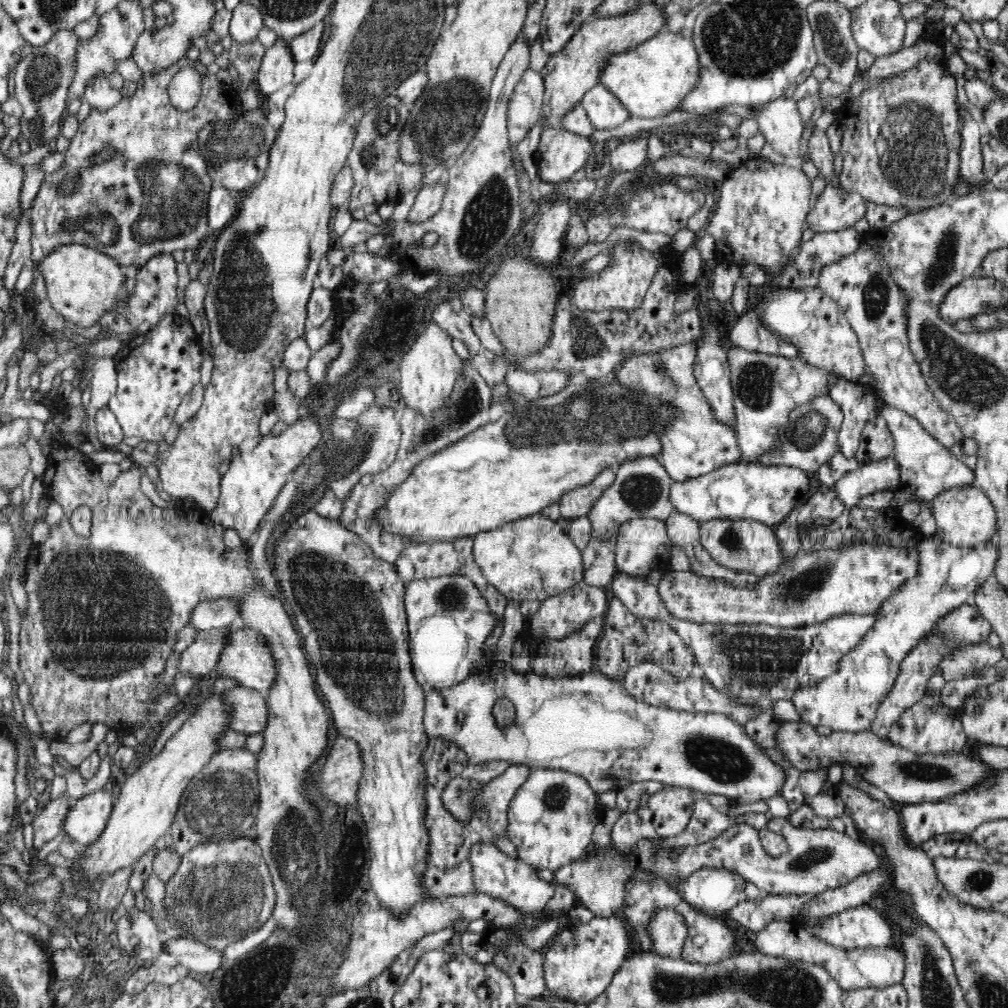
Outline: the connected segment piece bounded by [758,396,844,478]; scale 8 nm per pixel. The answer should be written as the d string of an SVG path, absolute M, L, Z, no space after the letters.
M822 396L814 400L812 404L794 408L788 418L788 426L784 428L784 448L780 454L763 454L759 455L758 462L766 466L794 466L801 467L802 470L808 471L814 478L817 476L818 468L825 462L829 462L834 456L834 452L839 450L838 434L841 424L844 422L842 410L832 398Z

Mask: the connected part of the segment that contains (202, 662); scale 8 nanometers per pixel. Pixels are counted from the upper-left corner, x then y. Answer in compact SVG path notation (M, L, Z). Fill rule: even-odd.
M231 628L198 631L194 642L181 652L178 671L187 671L200 678L210 670L215 670L219 652L225 645L225 634Z

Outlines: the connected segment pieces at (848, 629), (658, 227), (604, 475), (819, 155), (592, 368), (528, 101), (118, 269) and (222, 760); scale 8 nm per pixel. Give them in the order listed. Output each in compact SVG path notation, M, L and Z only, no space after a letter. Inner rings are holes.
M618 573L610 583L610 592L622 601L632 614L668 623L693 653L695 662L704 670L705 677L720 692L733 696L737 702L753 702L759 706L759 715L745 724L746 732L787 775L785 785L767 801L768 814L787 818L800 806L809 805L810 798L820 793L829 775L820 772L803 773L786 763L782 752L775 748L773 741L774 726L783 720L778 719L772 711L772 704L776 700L791 700L791 696L799 687L818 684L823 678L834 674L839 660L860 644L865 634L876 624L878 611L871 614L843 614L820 624L798 628L733 625L723 622L698 624L689 620L678 620L667 612L657 586L645 582L645 576Z
M670 182L647 186L643 190L636 191L630 197L624 210L614 209L614 212L610 212L610 214L597 211L588 216L584 224L589 242L592 242L592 244L604 242L614 226L626 226L626 228L640 230L640 232L662 232L662 234L668 234L670 238L674 238L678 234L678 230L687 227L688 218L704 206L705 193L705 188L685 191L678 187L676 183Z
M612 466L604 468L600 474L596 474L596 478L582 486L582 488L574 488L566 494L562 494L559 500L559 509L563 520L574 520L580 516L587 517L594 500L604 494L604 490L610 488L610 484L614 482L615 469Z
M811 120L804 122L805 127L813 128L813 135L806 142L809 156L816 168L824 176L827 186L833 186L832 182L834 182L836 176L834 175L834 166L832 165L833 153L830 149L830 144L828 144L828 137L826 137L822 130L816 130L815 123Z
M664 266L658 268L643 305L634 311L582 311L574 304L574 298L563 292L556 306L552 336L542 351L524 358L523 368L546 374L554 370L571 372L578 375L576 383L585 379L603 380L627 357L655 354L660 350L697 342L704 334L704 318L697 304L682 314L675 314L674 304L678 294L679 286L673 279L673 273Z
M526 70L509 98L507 136L514 149L541 118L545 102L544 77L538 71Z
M62 243L54 247L39 261L38 270L46 281L47 298L56 313L84 329L92 327L103 316L125 283L123 266L110 255L82 243Z
M244 747L218 750L185 788L170 828L174 850L182 856L206 842L233 841L250 835L259 810L258 797L256 755Z

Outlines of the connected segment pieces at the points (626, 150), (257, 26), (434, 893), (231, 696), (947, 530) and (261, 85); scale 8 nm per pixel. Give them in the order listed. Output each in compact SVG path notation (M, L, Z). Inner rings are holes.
M629 137L611 152L611 166L615 172L630 172L644 164L646 160L647 139Z
M241 1L232 11L229 34L233 41L245 43L257 39L263 27L263 16L256 6Z
M468 860L460 862L452 870L442 870L430 864L420 881L424 887L428 887L428 898L432 900L475 893L471 886L470 861Z
M241 686L226 692L226 700L234 706L232 728L245 735L263 732L266 726L266 697L256 689Z
M952 487L933 499L933 515L936 521L935 534L950 543L956 550L972 550L976 546L994 544L997 534L997 514L992 501L978 487Z
M278 38L272 46L265 50L255 79L256 87L264 95L272 94L292 82L293 70L294 59L292 59L288 42Z

